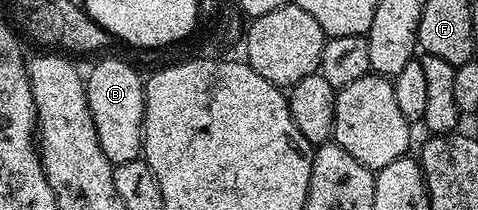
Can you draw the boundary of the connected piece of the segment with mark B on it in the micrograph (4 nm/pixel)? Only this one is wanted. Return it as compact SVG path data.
M104 59L86 75L88 108L98 129L102 153L112 164L141 158L144 141L144 88L145 80L124 59Z

